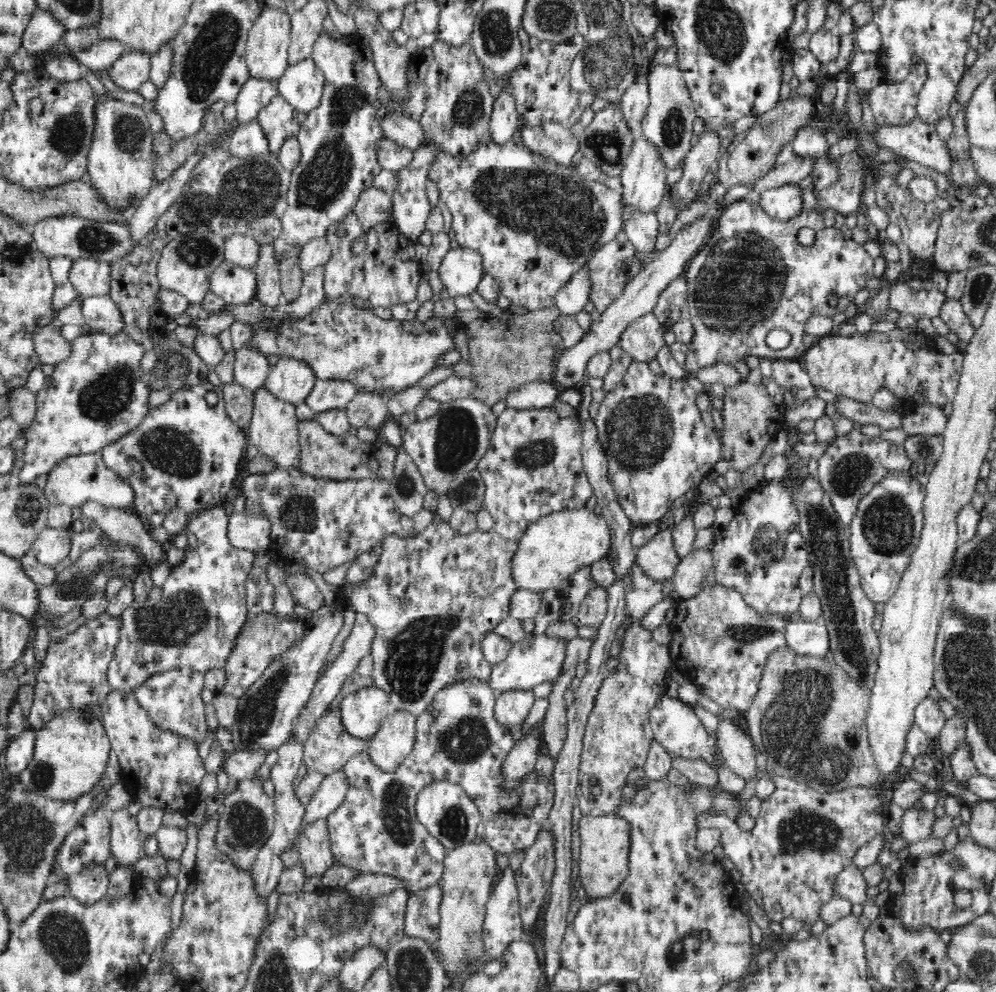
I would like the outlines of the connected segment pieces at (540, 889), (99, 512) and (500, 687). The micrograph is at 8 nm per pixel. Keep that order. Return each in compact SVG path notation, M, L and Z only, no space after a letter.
M552 829L538 831L536 840L526 849L521 866L515 871L515 879L519 894L519 907L523 932L532 929L537 918L542 916L542 909L550 892L553 876L556 870L556 835Z
M91 501L82 506L82 510L84 518L94 522L103 533L110 534L115 540L123 544L136 545L136 547L143 552L144 559L148 566L165 561L164 550L162 550L161 544L152 538L147 521L142 519L135 511L104 507L93 504Z
M545 634L530 635L525 640L512 643L506 658L491 665L491 673L487 678L488 688L496 695L508 690L533 690L537 684L553 682L563 668L566 640L550 638Z

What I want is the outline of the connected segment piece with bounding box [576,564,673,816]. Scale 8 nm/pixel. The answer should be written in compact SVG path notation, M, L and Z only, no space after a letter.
M638 564L633 566L631 581L634 587L626 594L628 612L623 623L625 627L621 629L627 640L617 656L620 666L616 674L609 674L602 680L585 726L578 774L579 788L576 792L577 805L583 815L598 816L616 811L622 800L628 774L635 768L643 768L649 748L655 741L650 712L665 694L666 670L673 662L672 655L652 639L651 632L639 626L643 614L662 602L662 586L647 578Z

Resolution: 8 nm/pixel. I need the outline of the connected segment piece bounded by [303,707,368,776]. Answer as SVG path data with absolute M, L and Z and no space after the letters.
M329 707L316 721L303 745L307 770L330 776L341 770L353 754L366 749L368 742L350 736L342 726L341 717Z

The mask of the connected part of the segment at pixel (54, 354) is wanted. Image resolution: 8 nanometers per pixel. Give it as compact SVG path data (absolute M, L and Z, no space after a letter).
M52 325L38 330L34 338L41 364L60 364L72 356L72 341L66 340L60 328Z

